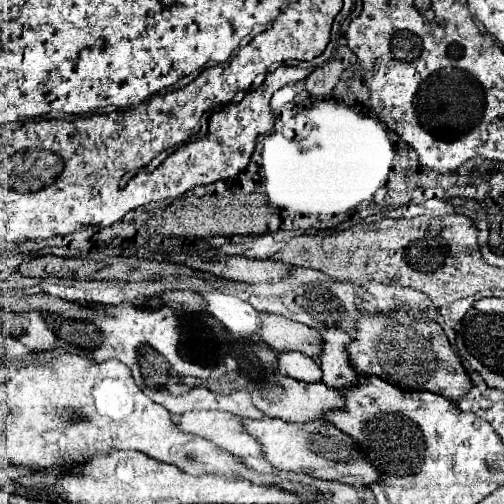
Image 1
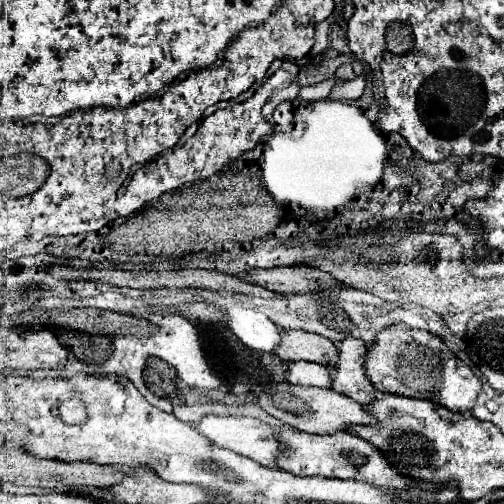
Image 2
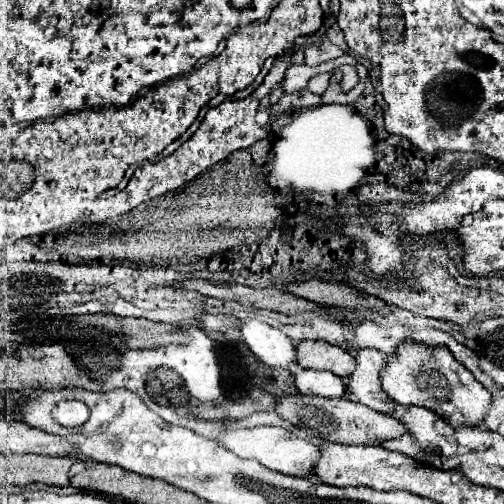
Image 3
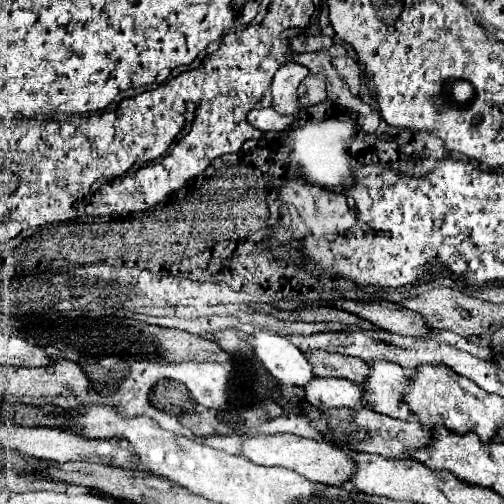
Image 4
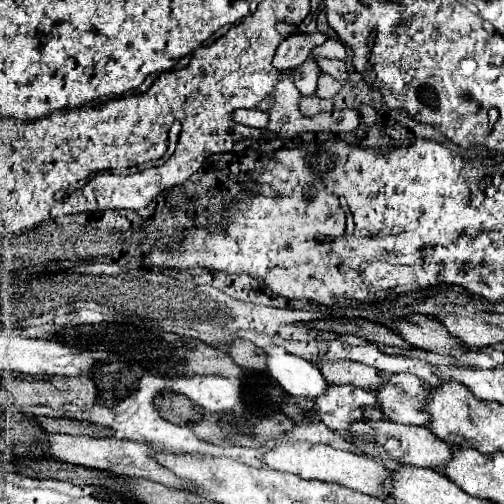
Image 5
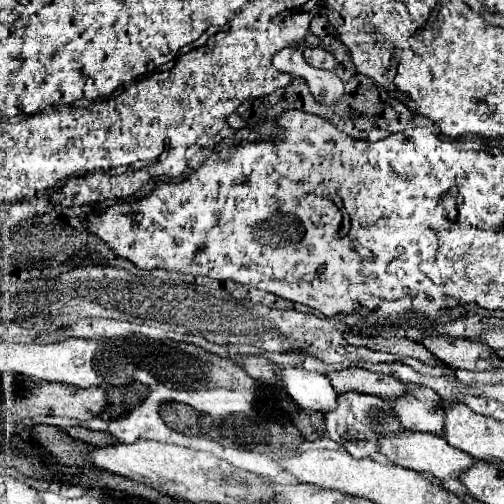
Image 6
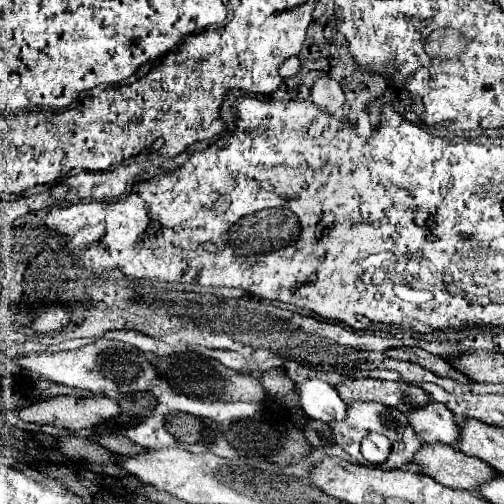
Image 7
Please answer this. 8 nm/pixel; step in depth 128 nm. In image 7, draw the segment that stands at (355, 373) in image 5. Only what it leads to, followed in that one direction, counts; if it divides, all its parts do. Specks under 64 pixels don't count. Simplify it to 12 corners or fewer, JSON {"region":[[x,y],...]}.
{"region":[[374,378],[336,384],[340,398],[410,412],[430,394],[408,382]]}

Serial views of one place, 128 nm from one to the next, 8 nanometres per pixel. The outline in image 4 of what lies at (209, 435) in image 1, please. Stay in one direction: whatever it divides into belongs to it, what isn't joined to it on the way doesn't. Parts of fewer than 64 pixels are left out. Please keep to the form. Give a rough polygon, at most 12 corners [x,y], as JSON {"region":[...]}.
{"region":[[294,434],[246,438],[240,454],[340,486],[354,460],[322,440]]}

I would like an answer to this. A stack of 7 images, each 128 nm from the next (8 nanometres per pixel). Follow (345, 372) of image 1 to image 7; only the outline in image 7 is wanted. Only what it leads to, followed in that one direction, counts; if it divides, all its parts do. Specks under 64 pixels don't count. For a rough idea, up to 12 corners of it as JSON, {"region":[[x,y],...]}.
{"region":[[440,402],[406,414],[422,442],[456,444],[460,426]]}

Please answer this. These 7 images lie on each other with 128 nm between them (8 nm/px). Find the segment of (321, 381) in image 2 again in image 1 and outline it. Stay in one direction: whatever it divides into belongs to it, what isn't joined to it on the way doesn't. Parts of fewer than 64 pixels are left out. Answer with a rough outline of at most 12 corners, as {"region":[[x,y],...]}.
{"region":[[280,352],[276,370],[300,382],[322,378],[318,364],[300,352]]}

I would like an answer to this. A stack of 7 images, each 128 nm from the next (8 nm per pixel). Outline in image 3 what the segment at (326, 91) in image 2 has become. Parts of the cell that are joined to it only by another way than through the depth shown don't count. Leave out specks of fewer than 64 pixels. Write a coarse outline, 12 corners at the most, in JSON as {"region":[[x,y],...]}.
{"region":[[308,89],[299,91],[300,99],[290,101],[302,109],[322,104],[321,96]]}

